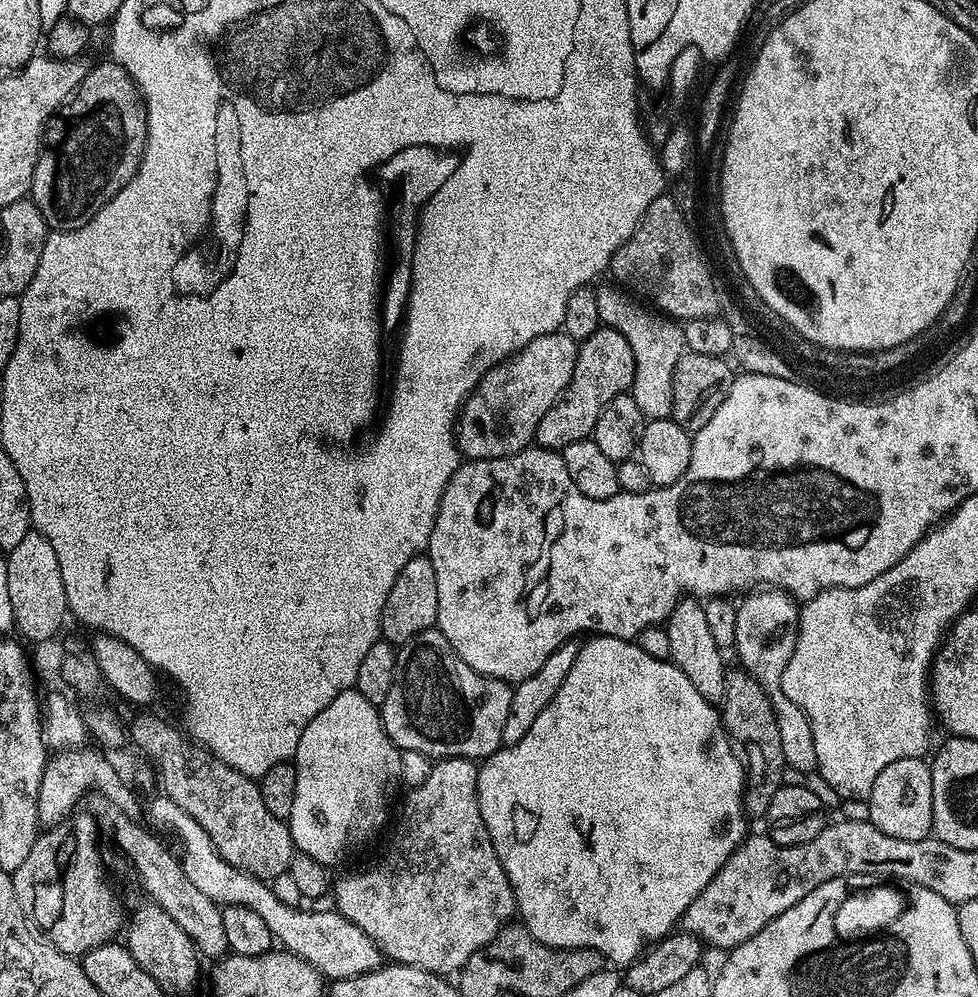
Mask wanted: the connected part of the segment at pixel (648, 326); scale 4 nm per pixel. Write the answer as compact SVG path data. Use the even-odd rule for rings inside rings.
M607 283L596 288L599 318L605 327L618 330L634 352L635 374L630 394L645 419L667 419L673 408L674 366L686 350L683 327L671 317L660 315L638 301L627 289Z

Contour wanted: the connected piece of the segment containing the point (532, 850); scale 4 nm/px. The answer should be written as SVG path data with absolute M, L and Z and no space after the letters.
M596 634L585 640L588 641L583 641L580 644L578 658L574 658L574 666L570 666L570 674L566 674L566 682L562 682L562 686L558 686L558 694L554 694L550 706L546 706L546 710L542 710L542 714L538 714L538 719L535 720L534 726L530 726L526 738L522 738L522 742L517 744L501 746L495 754L487 757L479 765L480 773L476 787L478 790L478 806L482 810L482 822L486 822L486 830L494 842L494 850L510 878L510 886L514 890L514 898L516 899L516 910L519 919L524 919L522 924L526 931L548 948L593 948L601 952L613 965L627 966L639 959L645 949L668 935L681 923L684 911L688 909L690 902L694 902L694 898L698 898L698 894L702 894L702 890L706 890L706 886L710 886L710 878L714 878L714 874L718 874L718 870L722 870L726 858L730 858L730 854L734 854L737 846L749 835L750 829L748 829L747 824L749 821L746 819L742 803L746 769L737 749L728 738L728 731L724 729L721 709L713 701L702 698L702 694L698 694L698 690L694 690L694 682L690 682L690 678L686 678L686 674L682 670L678 670L678 666L673 664L671 659L650 658L650 654L646 654L646 650L639 648L633 641L623 640L617 636Z

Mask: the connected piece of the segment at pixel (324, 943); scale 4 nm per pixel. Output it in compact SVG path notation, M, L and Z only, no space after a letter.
M157 794L146 804L146 816L158 827L176 835L180 843L178 855L186 870L186 878L190 878L190 882L194 882L194 886L198 886L206 898L221 906L237 904L254 910L254 914L259 914L262 922L270 926L273 937L283 951L293 952L298 958L310 962L329 981L354 978L381 967L382 953L370 934L358 930L354 922L338 911L307 912L304 906L282 902L282 898L274 894L271 883L246 874L222 859L214 842L210 842L210 834L206 834L206 830L202 830L202 826L198 826L198 822L194 822L194 818L182 810L182 806L174 806L168 796Z

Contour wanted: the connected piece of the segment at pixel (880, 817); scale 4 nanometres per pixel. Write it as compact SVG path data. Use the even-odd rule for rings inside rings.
M898 758L898 762L890 762L890 766L874 778L874 786L866 799L870 806L870 823L882 830L882 834L903 838L906 842L927 840L933 835L934 794L932 769L927 759Z

